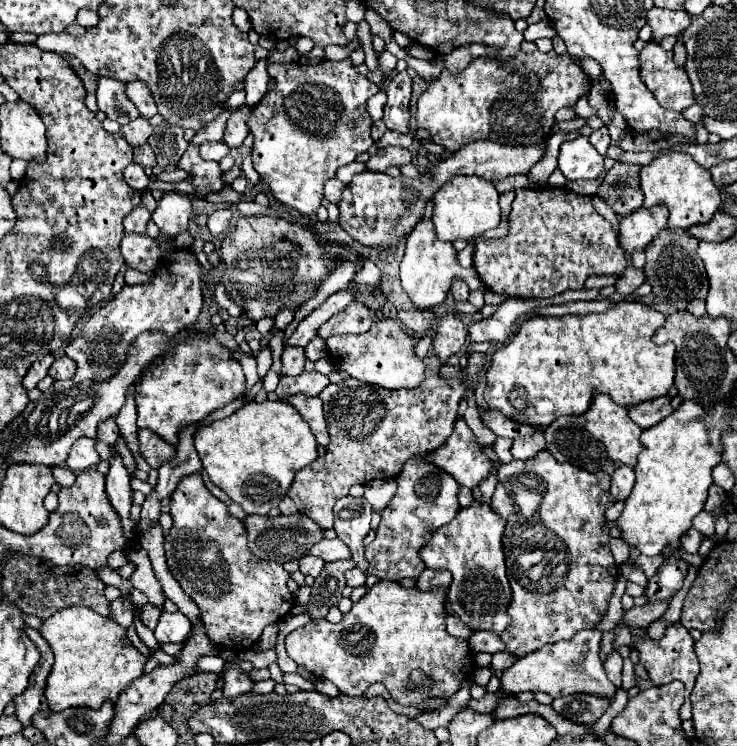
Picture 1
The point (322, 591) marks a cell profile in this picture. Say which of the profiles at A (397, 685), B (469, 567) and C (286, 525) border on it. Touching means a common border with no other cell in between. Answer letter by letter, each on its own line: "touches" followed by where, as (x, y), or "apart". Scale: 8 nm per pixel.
A: touches (318, 621)
B: apart
C: apart

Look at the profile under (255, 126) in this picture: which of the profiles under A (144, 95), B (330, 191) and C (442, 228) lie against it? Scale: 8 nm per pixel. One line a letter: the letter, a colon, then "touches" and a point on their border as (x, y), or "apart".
A: apart
B: touches (324, 183)
C: apart

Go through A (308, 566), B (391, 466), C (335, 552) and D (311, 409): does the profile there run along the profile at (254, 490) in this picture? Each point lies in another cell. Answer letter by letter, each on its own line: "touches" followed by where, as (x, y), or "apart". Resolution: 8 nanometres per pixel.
A: apart
B: touches (297, 472)
C: apart
D: touches (305, 421)

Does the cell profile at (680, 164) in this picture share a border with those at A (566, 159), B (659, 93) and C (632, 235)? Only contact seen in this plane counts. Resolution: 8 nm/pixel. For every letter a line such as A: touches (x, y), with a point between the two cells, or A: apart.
A: apart
B: apart
C: touches (662, 206)

